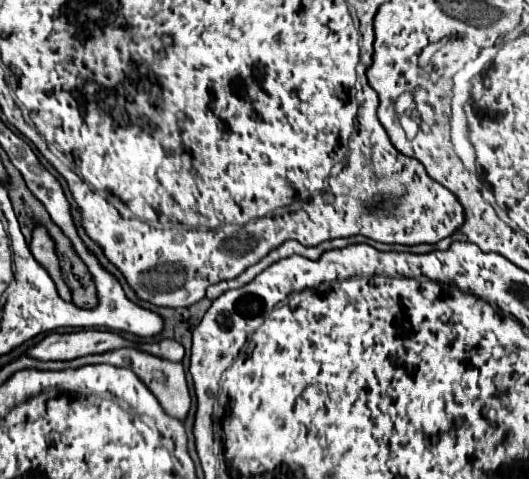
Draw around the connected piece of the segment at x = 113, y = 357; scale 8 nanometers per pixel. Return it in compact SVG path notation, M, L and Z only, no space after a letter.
M120 348L120 350L110 350L110 352L104 352L104 354L96 354L96 356L78 358L78 366L86 366L86 364L112 364L112 366L130 368L148 386L148 390L156 396L156 400L162 404L166 414L170 414L178 420L184 420L188 410L190 410L188 384L186 384L184 368L182 368L180 362L170 362L170 360L164 360L160 356L154 356L154 354L138 350L138 348Z

